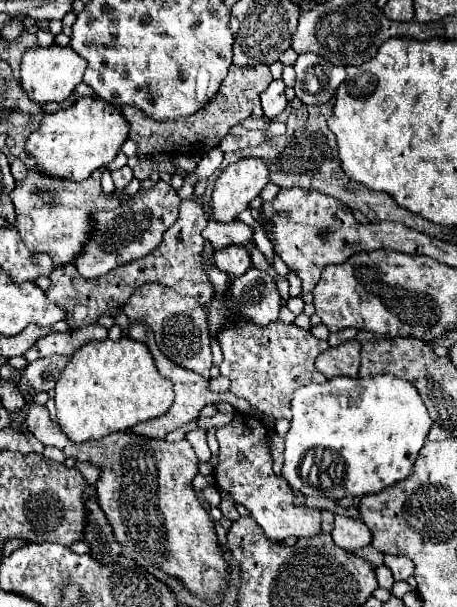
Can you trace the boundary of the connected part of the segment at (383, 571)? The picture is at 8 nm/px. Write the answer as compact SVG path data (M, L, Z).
M385 565L377 567L377 569L375 569L375 575L377 575L377 581L379 581L379 587L385 587L385 589L391 589L391 587L393 587L395 579L393 579L389 567L385 567Z

